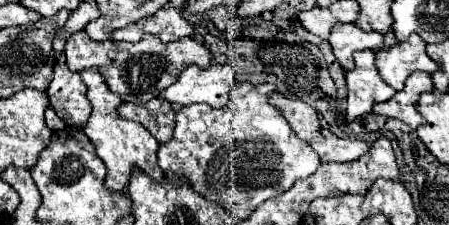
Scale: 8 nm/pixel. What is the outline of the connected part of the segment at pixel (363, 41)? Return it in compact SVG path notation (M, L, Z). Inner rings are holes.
M344 23L344 25L334 25L332 27L328 43L330 43L332 53L336 55L340 67L344 71L352 71L354 69L352 53L354 51L364 51L364 49L378 51L384 43L384 35L366 33L366 31L358 29L354 23Z

